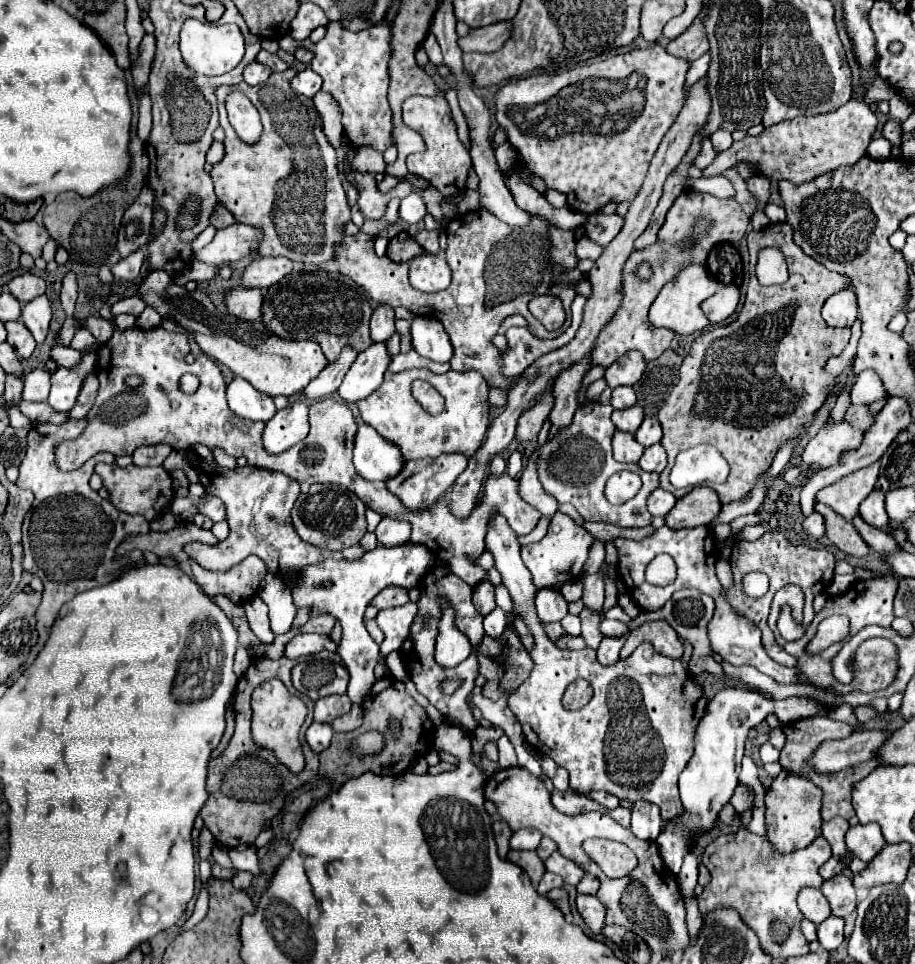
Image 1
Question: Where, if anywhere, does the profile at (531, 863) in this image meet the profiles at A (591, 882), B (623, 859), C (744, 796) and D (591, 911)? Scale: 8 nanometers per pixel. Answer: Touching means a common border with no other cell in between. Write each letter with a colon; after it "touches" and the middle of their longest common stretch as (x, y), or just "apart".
A: apart
B: apart
C: apart
D: apart

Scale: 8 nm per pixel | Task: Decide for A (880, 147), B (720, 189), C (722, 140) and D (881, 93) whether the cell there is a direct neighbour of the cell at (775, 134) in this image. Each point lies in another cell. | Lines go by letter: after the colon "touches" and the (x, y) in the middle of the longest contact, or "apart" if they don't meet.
A: touches (868, 145)
B: touches (711, 177)
C: touches (726, 149)
D: touches (866, 103)

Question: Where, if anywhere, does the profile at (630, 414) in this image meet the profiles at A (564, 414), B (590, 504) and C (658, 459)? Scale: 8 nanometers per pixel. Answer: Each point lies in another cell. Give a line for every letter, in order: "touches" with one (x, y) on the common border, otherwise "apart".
A: apart
B: touches (612, 420)
C: apart

